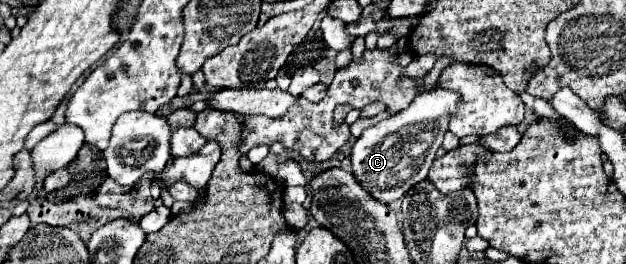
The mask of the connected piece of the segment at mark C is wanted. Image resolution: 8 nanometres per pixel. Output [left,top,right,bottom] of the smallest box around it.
[350,90,460,204]

